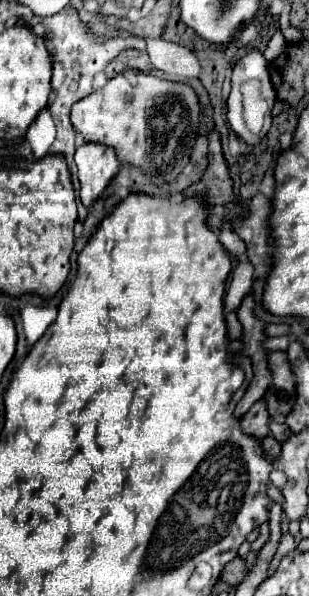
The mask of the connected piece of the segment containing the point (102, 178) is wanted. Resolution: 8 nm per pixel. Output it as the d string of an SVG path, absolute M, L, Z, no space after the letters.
M101 144L79 146L75 152L75 164L79 168L81 202L85 208L89 208L117 176L121 164L115 156L115 150Z

